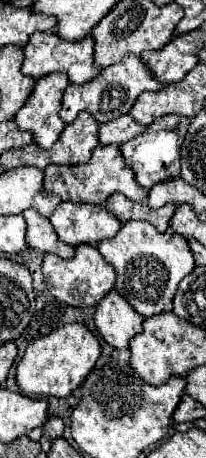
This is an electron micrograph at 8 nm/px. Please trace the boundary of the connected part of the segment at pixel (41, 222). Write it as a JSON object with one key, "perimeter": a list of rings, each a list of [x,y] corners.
{"perimeter":[[[28,209],[22,213],[28,225],[28,233],[26,233],[26,243],[38,251],[44,253],[54,253],[62,259],[68,259],[74,255],[74,247],[62,243],[50,223],[50,219],[42,217],[36,209]]]}

